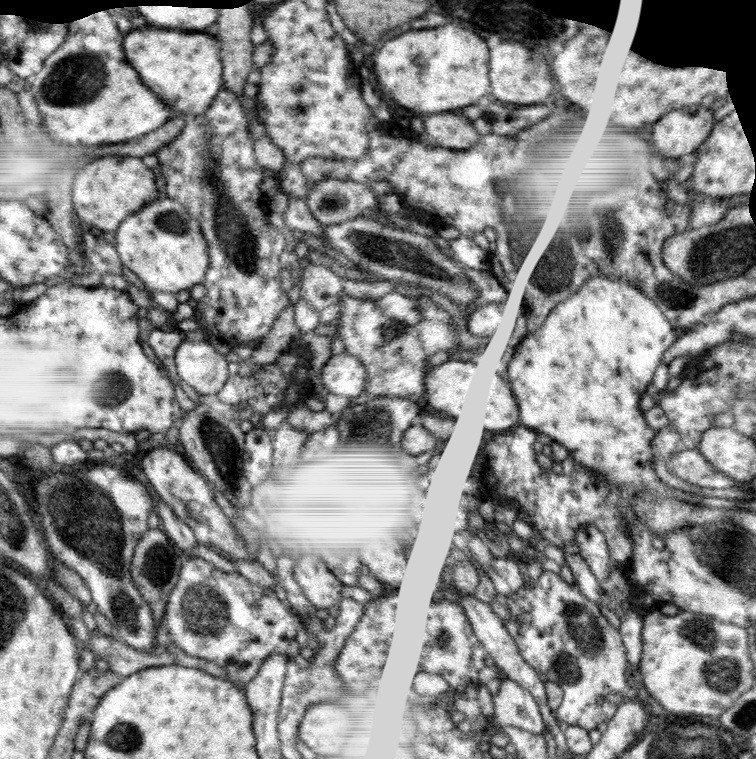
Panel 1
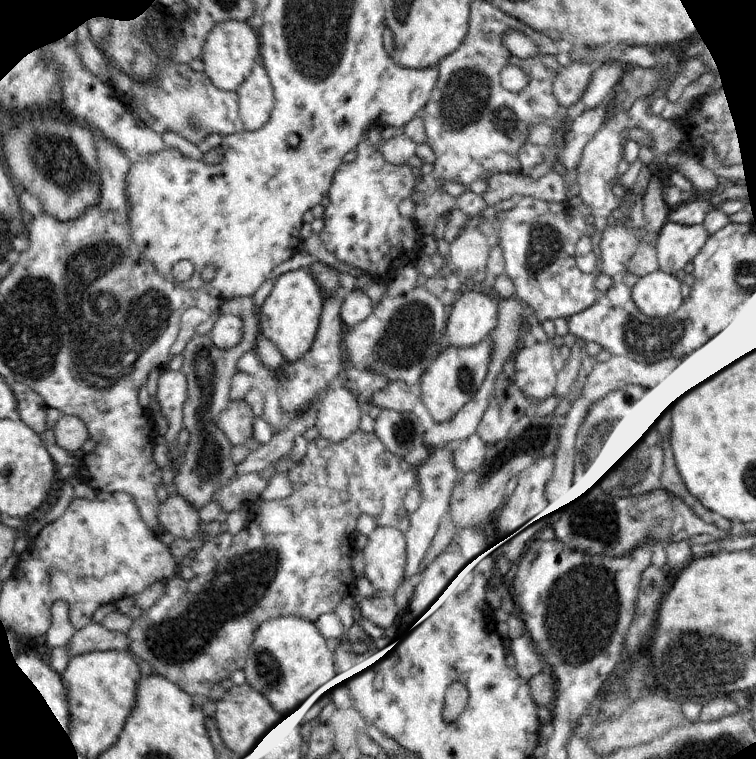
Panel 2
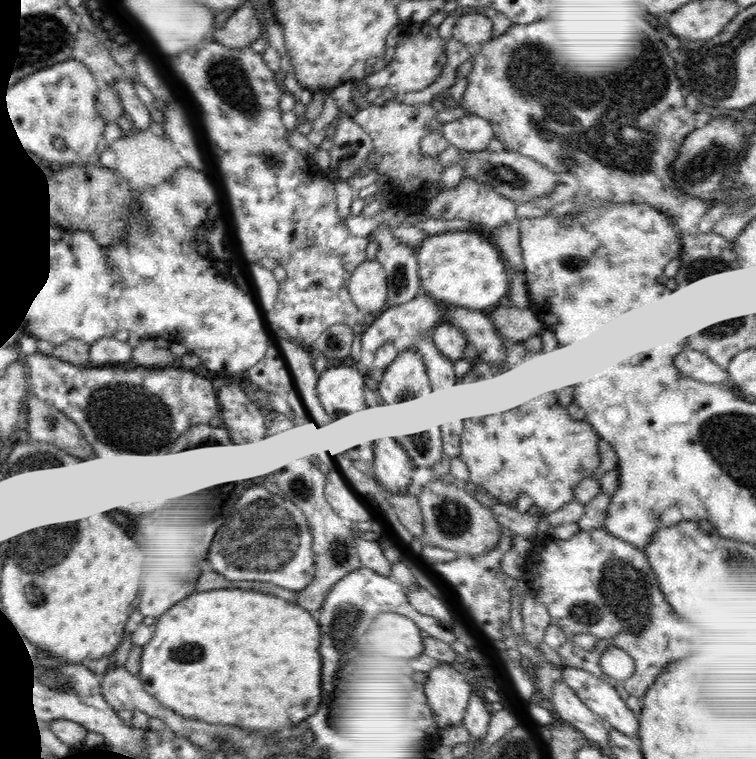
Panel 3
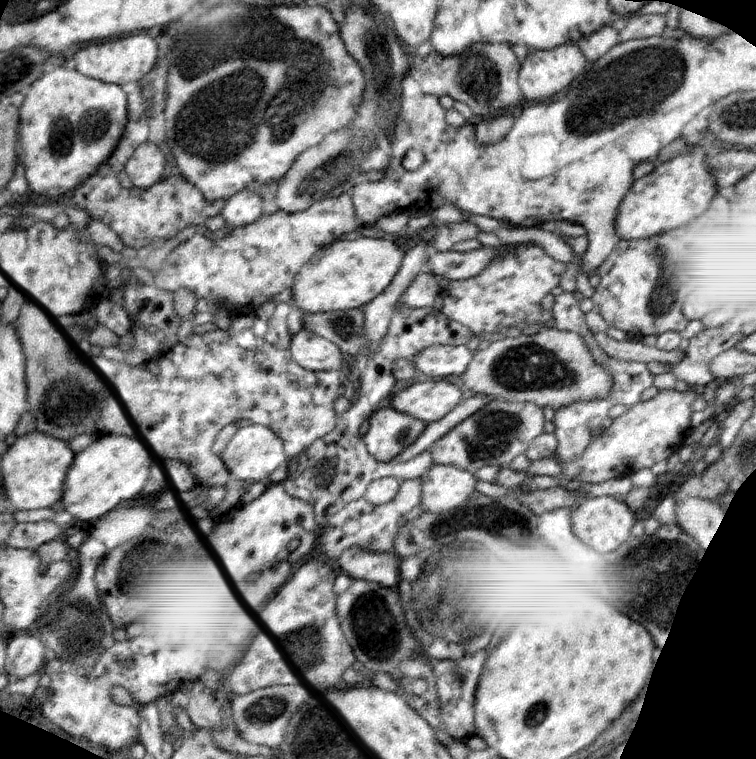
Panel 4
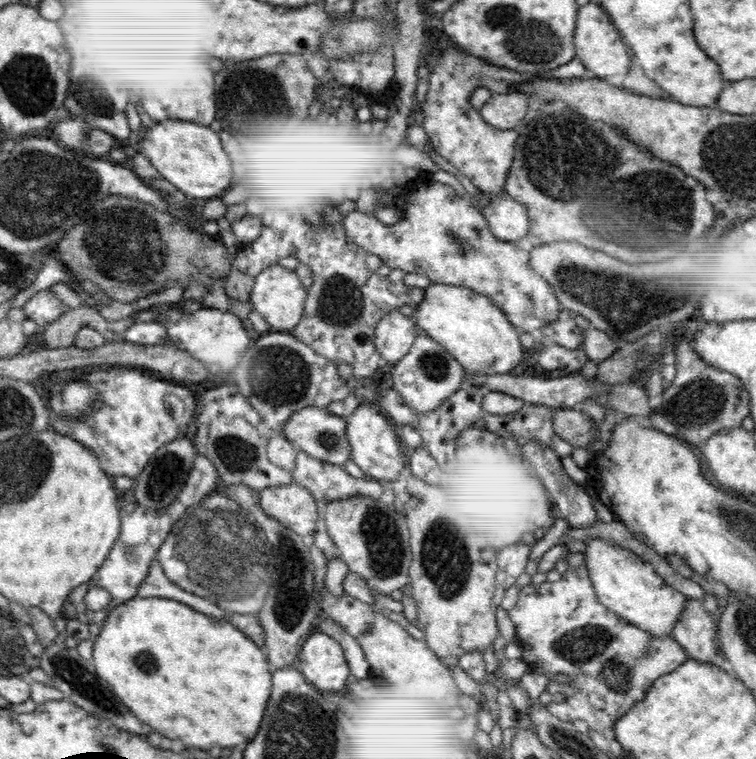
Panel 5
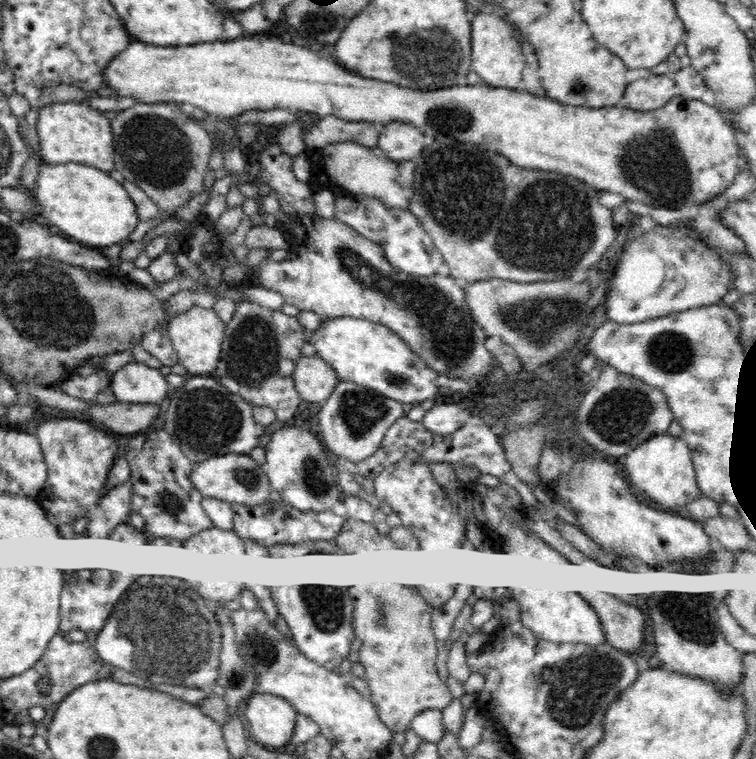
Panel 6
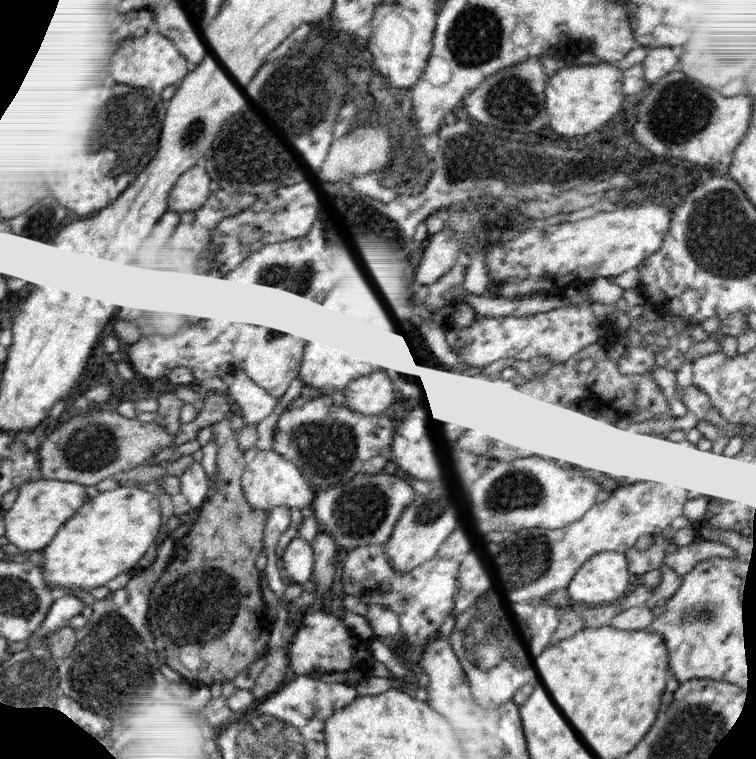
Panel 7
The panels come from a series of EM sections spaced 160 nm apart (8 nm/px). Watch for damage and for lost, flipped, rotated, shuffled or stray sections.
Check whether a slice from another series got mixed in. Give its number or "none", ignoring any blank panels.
none

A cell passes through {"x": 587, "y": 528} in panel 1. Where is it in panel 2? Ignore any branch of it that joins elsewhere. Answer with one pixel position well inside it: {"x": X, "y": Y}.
{"x": 334, "y": 81}

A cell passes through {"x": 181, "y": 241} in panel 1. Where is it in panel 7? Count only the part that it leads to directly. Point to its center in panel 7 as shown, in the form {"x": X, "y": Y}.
{"x": 113, "y": 530}

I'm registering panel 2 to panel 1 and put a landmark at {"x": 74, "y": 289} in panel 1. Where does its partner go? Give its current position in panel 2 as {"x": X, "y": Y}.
{"x": 372, "y": 732}

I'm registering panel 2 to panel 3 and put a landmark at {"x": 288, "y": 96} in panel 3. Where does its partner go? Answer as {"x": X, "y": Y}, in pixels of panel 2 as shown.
{"x": 177, "y": 578}

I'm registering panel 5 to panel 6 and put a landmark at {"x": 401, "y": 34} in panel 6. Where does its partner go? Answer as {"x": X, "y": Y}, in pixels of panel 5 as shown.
{"x": 511, "y": 12}

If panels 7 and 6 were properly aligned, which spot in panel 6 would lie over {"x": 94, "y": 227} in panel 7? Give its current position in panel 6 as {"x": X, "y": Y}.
{"x": 330, "y": 73}

